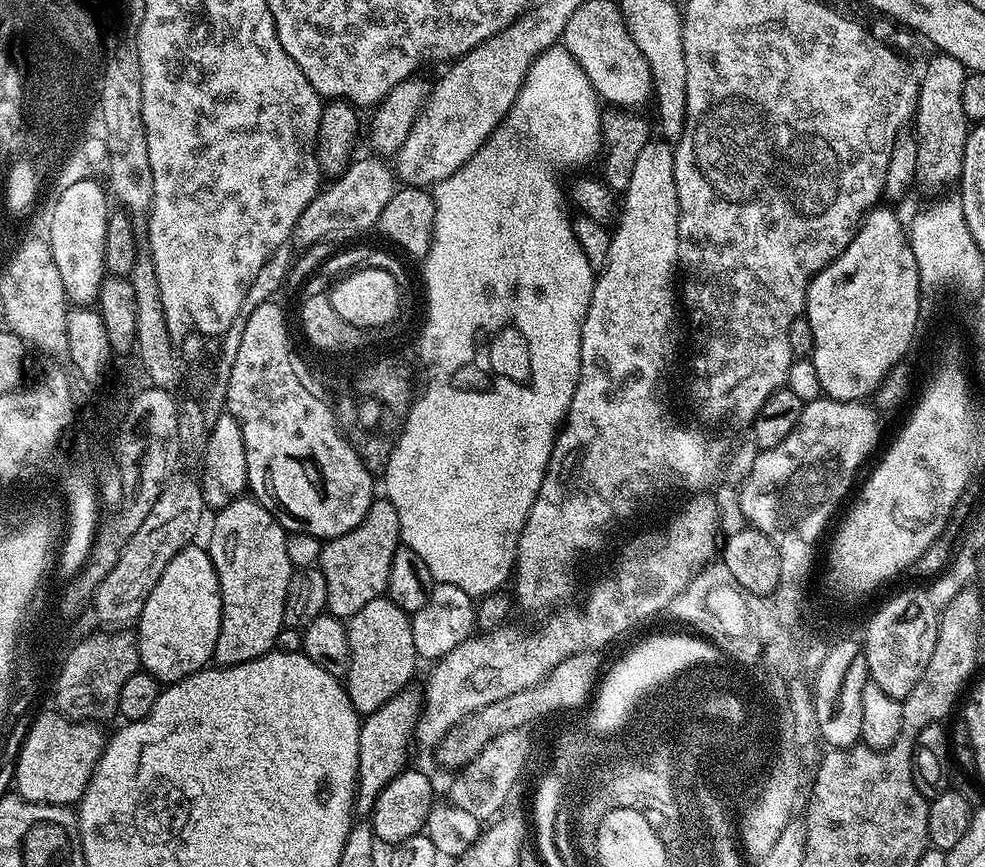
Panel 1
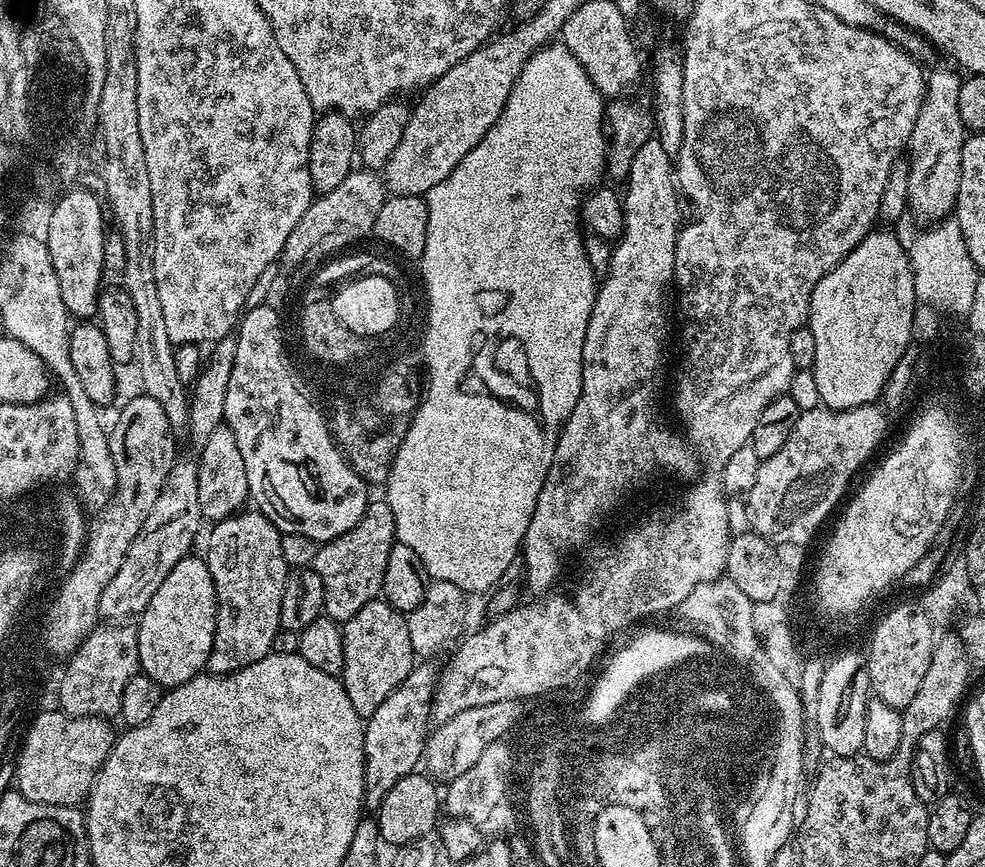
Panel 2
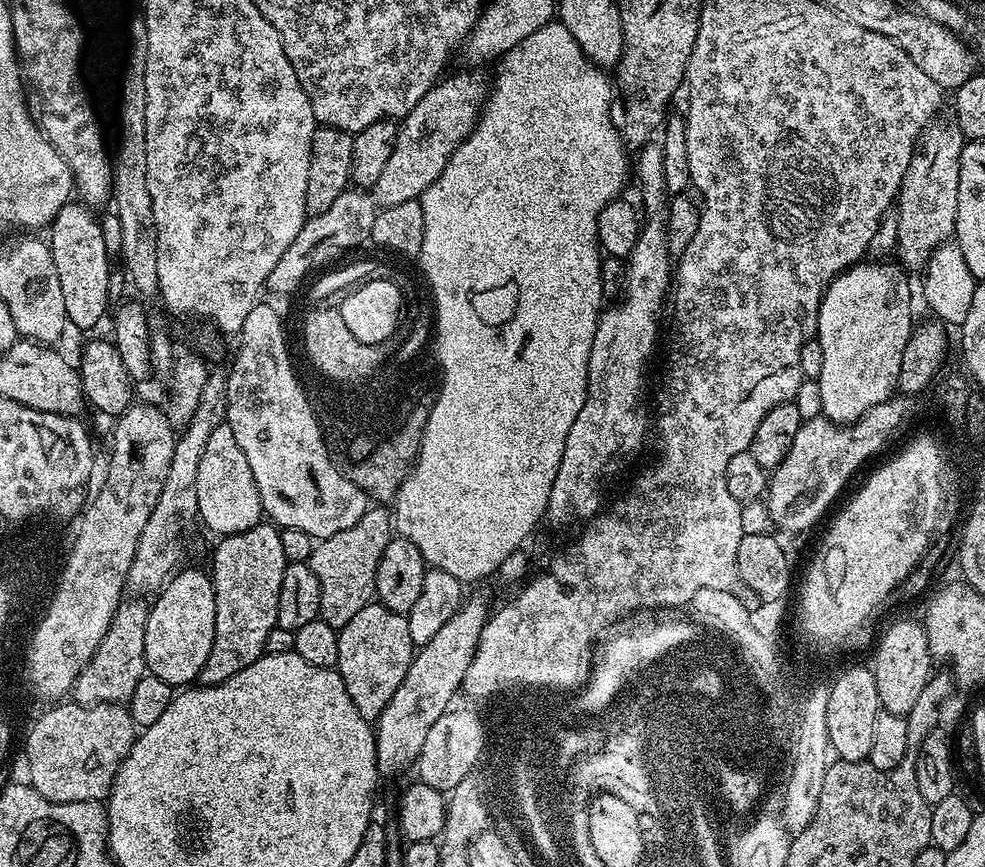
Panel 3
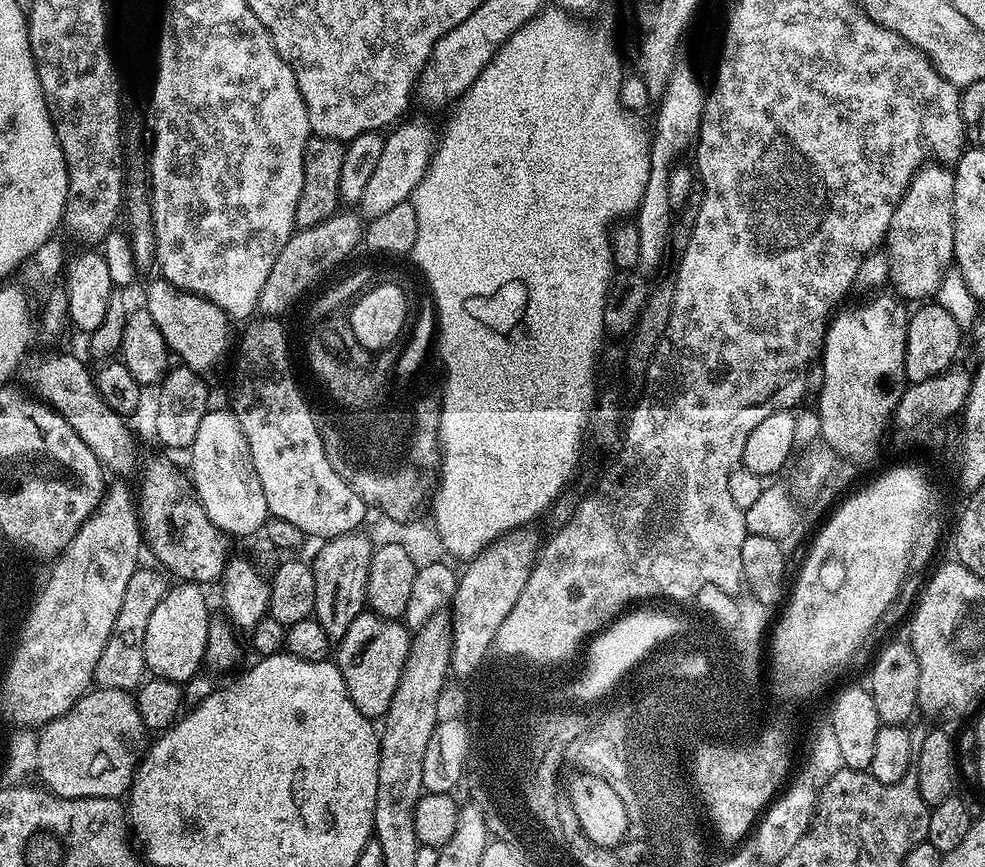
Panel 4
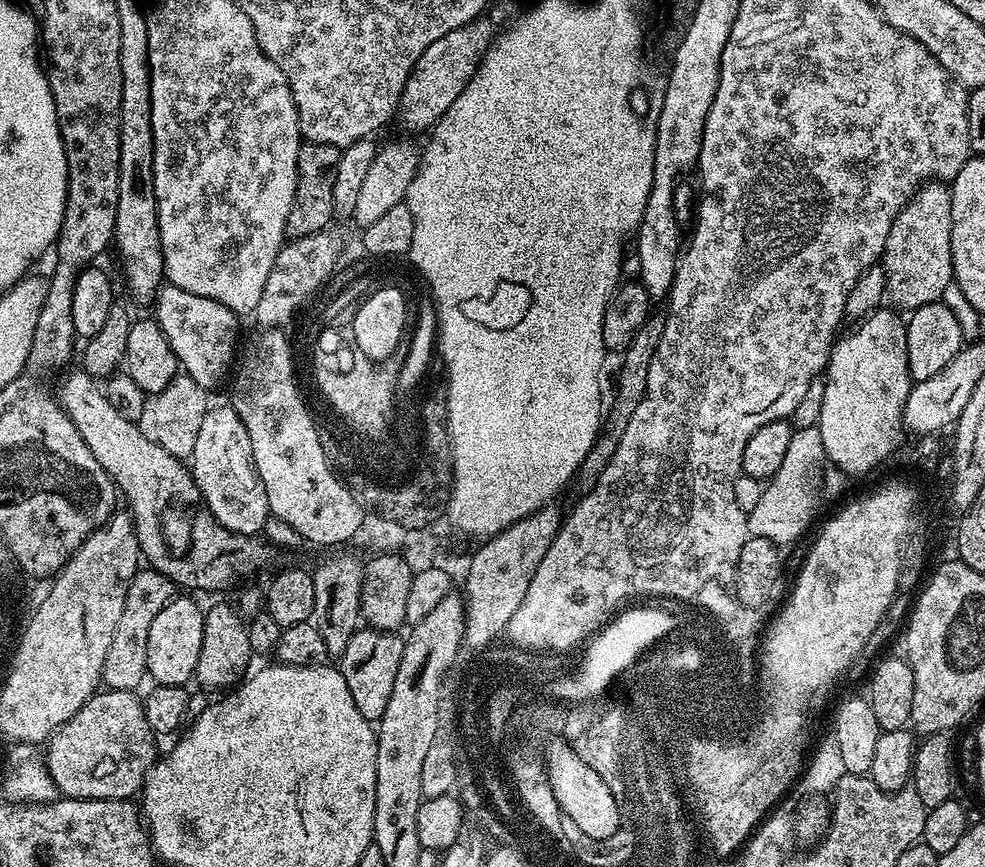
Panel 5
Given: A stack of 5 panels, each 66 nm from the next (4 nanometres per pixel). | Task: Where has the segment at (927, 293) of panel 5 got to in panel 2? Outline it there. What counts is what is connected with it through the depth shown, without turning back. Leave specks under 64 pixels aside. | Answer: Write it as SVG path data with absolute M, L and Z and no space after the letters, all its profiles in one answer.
M936 68L926 76L924 105L914 122L908 166L908 206L911 215L925 222L945 219L955 209L958 186L962 178L962 146L966 129L958 114L958 90L962 79L959 71Z

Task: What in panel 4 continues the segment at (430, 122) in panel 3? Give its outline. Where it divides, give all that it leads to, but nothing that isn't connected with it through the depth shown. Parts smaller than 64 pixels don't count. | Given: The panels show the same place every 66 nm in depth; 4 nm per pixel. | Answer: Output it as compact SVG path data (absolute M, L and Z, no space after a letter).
M407 120L397 123L384 136L382 158L378 161L378 166L374 170L373 176L370 177L370 182L358 205L359 211L365 217L371 218L378 214L386 214L386 210L398 206L398 202L411 200L412 192L422 182L423 176L431 164L432 153L436 151L437 146L434 136L432 140L431 126L423 124L420 120Z

